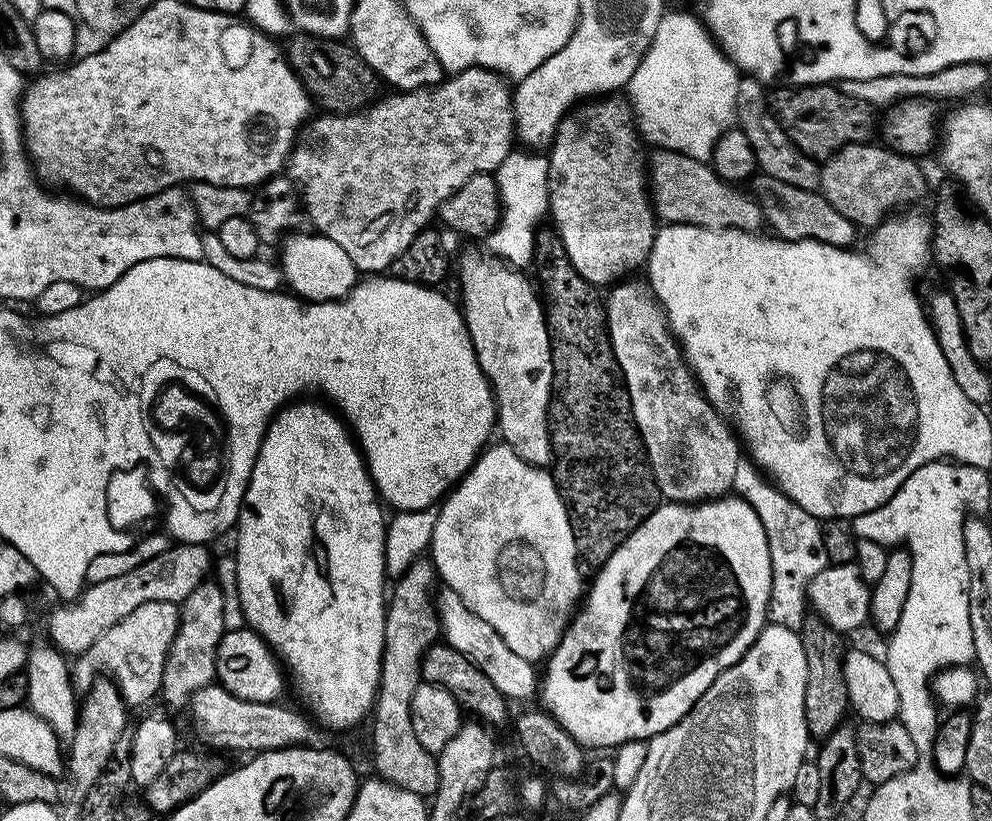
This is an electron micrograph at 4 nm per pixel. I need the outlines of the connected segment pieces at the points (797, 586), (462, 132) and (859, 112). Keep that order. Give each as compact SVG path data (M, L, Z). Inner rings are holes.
M742 458L738 462L738 470L734 470L732 492L744 501L751 515L762 522L762 530L766 530L766 542L770 546L770 566L772 567L772 585L770 586L770 602L768 603L768 620L778 626L786 626L786 630L799 632L804 620L810 614L808 602L808 583L823 568L828 567L826 546L822 546L821 521L812 516L798 502L794 502L751 459Z
M475 67L449 75L435 88L413 88L401 91L399 94L392 94L396 96L381 95L375 103L361 111L347 114L320 114L317 120L309 119L301 127L299 137L292 146L291 154L288 155L286 176L298 189L299 199L303 201L303 213L310 224L312 220L313 226L311 225L311 227L319 235L330 238L330 242L338 242L338 246L342 246L342 250L346 250L350 262L354 262L354 266L361 273L380 274L391 269L394 258L398 258L398 254L402 254L402 250L406 250L406 246L410 246L410 242L414 242L414 238L422 229L429 227L431 220L428 219L431 216L433 219L437 215L440 205L446 202L446 198L453 196L466 181L474 178L479 172L495 173L508 153L513 151L516 120L512 116L512 94L513 89L510 87L509 81L500 73L491 72L489 68ZM480 96L485 96L488 100L497 96L504 108L476 108Z
M832 82L777 87L771 93L770 103L773 116L790 142L817 162L829 160L848 144L867 144L878 132L878 116L876 120L873 105L850 98L850 94L842 94L840 87Z

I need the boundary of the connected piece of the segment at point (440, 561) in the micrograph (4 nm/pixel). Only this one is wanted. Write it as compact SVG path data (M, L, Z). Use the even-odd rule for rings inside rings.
M494 444L485 447L464 479L439 505L430 559L437 577L462 598L466 607L478 614L482 622L490 622L514 654L534 664L553 651L577 611L582 596L582 568L576 555L568 510L553 491L552 472L526 462L509 444Z

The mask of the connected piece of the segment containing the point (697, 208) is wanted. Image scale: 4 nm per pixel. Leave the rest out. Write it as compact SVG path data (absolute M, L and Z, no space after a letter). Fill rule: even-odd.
M667 150L653 151L650 156L650 195L652 207L659 219L665 225L693 224L699 228L740 228L743 232L756 232L759 224L765 223L764 213L759 203L751 195L739 192L739 187L733 186L727 180L721 180L711 163L695 160L681 152Z

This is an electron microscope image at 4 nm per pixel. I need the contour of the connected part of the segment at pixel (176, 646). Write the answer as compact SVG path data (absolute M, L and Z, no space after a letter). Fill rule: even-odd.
M203 582L182 601L180 629L176 631L166 658L160 686L162 696L170 703L187 705L199 688L205 688L216 680L216 651L225 631L224 592L216 584Z

